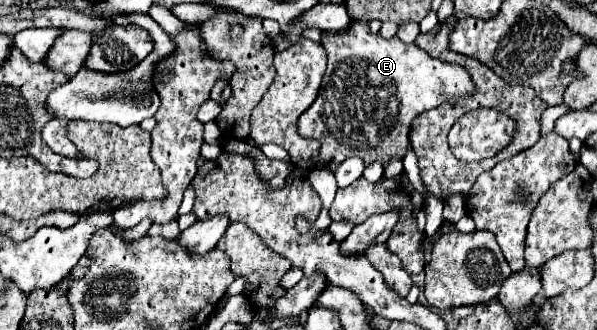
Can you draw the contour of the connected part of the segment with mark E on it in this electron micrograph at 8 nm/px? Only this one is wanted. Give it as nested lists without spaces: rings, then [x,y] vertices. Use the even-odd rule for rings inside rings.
[[[350,21],[346,29],[322,33],[322,47],[328,55],[328,69],[324,73],[316,101],[298,119],[298,133],[306,139],[320,141],[320,157],[324,157],[324,167],[328,169],[336,169],[348,157],[362,157],[366,165],[374,161],[386,165],[390,157],[402,159],[408,147],[406,127],[410,127],[414,117],[434,109],[444,101],[474,93],[474,83],[470,81],[466,69],[442,63],[430,57],[426,51],[418,49],[414,43],[402,43],[398,37],[384,39],[380,33],[372,33],[364,21]]]

